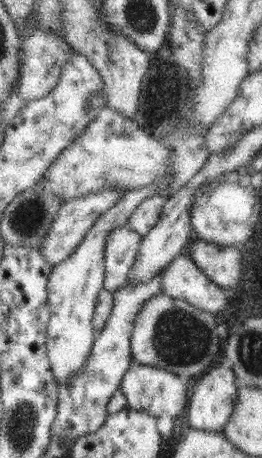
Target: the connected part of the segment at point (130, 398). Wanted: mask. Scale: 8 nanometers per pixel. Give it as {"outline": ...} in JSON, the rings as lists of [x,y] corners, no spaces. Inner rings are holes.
{"outline":[[[133,363],[123,375],[120,382],[120,391],[127,399],[127,406],[133,410],[145,411],[154,417],[172,416],[177,418],[185,412],[187,406],[186,381],[171,371]]]}

